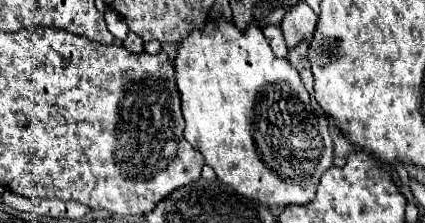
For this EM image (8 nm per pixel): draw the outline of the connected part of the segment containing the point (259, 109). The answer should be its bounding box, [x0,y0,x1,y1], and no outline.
[173,17,333,207]

